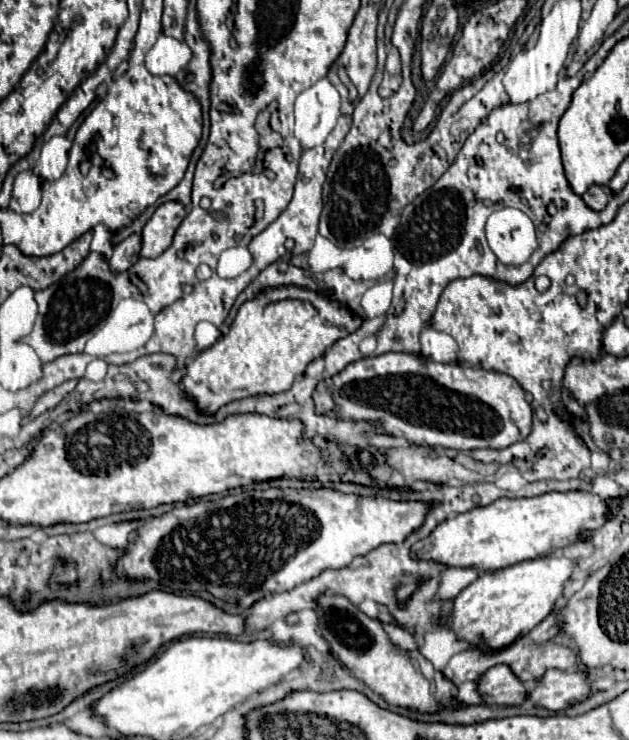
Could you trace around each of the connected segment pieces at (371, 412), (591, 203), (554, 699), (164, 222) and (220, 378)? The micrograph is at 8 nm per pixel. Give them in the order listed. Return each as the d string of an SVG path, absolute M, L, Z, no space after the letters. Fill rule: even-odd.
M403 352L351 362L337 376L317 384L313 402L317 414L369 422L377 430L389 436L401 436L417 446L453 450L507 448L531 432L533 416L523 388L507 374L459 364L437 364Z
M591 186L585 194L583 194L583 200L585 200L585 204L589 206L589 208L593 208L593 210L603 210L605 208L605 204L607 204L607 194L603 192L603 188L601 186Z
M547 670L541 684L529 692L529 700L533 700L537 706L559 712L587 700L593 692L595 688L591 686L591 678L583 670Z
M169 200L161 204L141 232L141 238L143 238L141 256L155 258L161 252L165 252L173 240L175 230L179 228L185 216L187 216L187 210L179 200Z
M277 286L277 288L267 288L263 290L257 298L247 300L233 324L229 334L225 334L219 342L215 342L211 348L203 350L197 358L193 358L187 364L187 374L183 376L181 384L191 396L201 410L205 412L215 412L223 404L245 398L245 396L255 396L255 394L277 394L277 392L287 392L297 376L301 376L307 368L307 364L335 344L339 338L349 336L355 332L361 324L361 316L357 316L347 304L339 300L331 300L329 294L317 292L317 290L307 290L299 286Z

